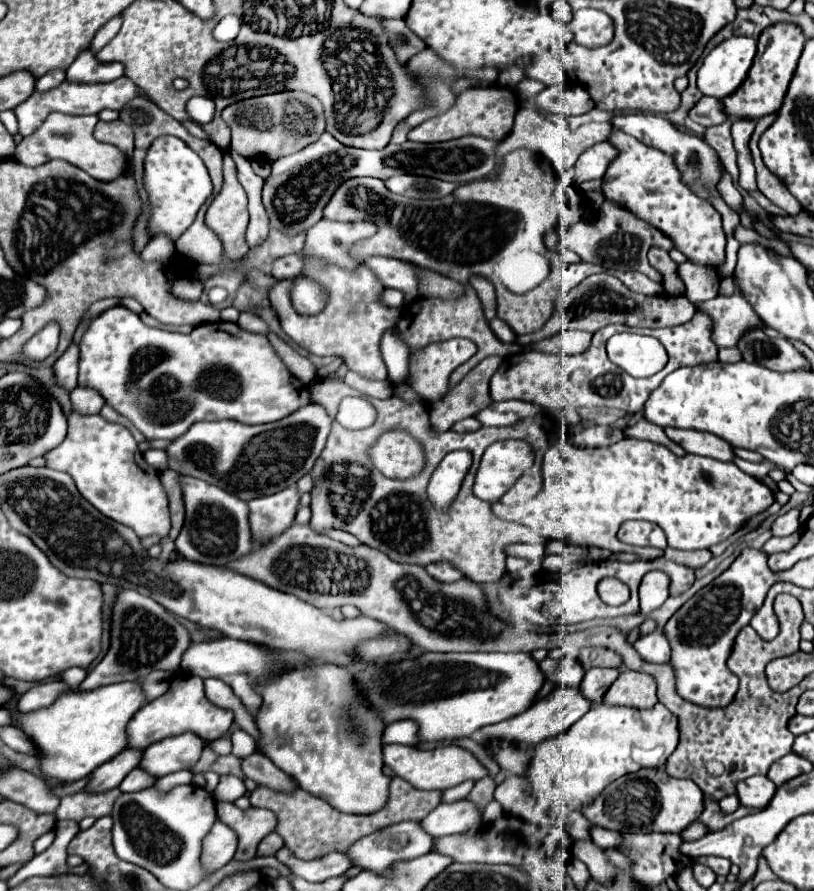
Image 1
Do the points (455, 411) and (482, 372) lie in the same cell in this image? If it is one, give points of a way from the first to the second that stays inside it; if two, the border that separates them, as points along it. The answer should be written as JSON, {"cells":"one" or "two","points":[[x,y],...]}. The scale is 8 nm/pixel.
{"cells":"one","points":[[466,392]]}

